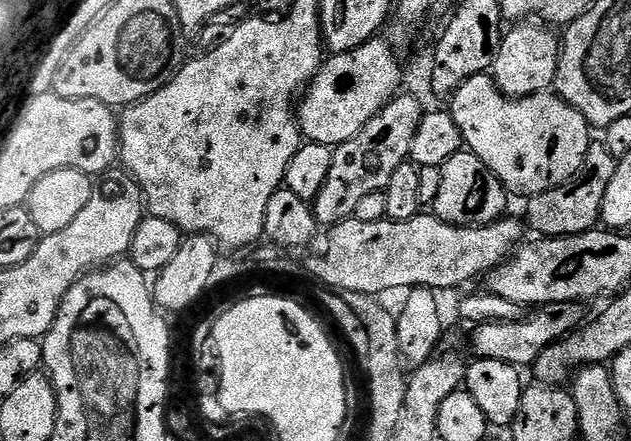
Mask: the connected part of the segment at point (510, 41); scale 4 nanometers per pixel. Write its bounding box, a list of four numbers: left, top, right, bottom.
[490,21,560,99]

